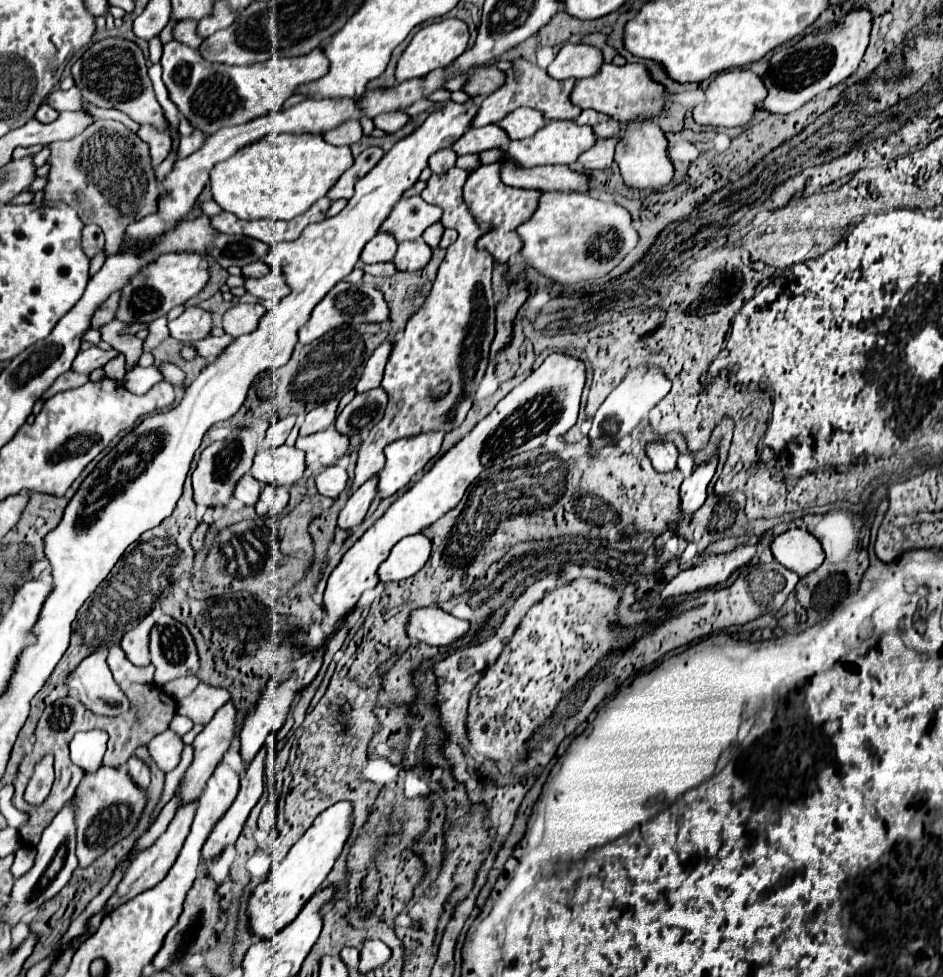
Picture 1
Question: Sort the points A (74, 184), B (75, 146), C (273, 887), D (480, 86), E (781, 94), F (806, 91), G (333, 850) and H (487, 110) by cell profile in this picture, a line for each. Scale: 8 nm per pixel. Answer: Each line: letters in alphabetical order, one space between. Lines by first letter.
A B
C G
D
E F
H

